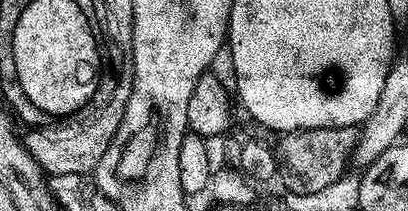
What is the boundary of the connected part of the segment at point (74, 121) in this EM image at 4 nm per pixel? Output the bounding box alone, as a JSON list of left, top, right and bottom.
[25,69,134,177]

